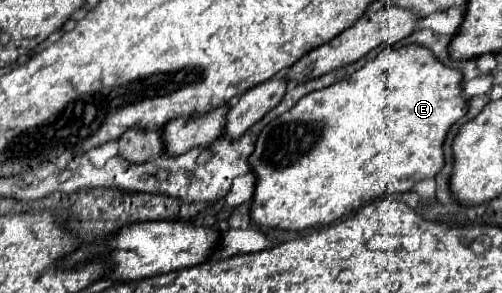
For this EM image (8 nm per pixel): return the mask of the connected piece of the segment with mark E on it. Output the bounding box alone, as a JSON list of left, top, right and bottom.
[250,46,466,232]

